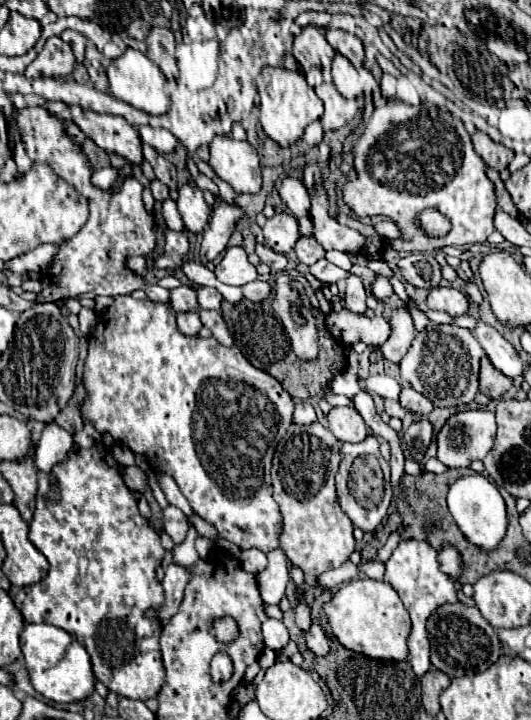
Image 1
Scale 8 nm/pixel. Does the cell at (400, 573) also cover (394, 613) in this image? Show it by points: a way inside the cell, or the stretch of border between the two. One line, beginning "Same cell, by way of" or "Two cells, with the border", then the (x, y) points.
Two cells, with the border (384, 580), (399, 594), (400, 600), (408, 611), (408, 616), (410, 616), (412, 627), (407, 637), (408, 660)

